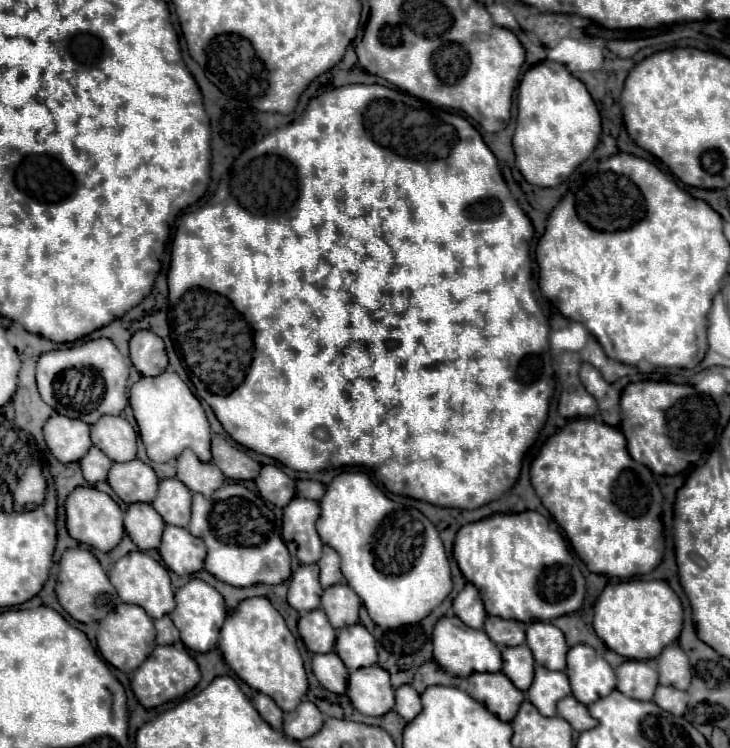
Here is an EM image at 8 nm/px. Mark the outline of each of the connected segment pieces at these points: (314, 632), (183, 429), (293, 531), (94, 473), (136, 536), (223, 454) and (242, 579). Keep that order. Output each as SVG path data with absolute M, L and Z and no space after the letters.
M320 608L300 616L298 632L310 652L332 652L336 630L330 626L326 614Z
M172 370L154 378L140 378L130 388L130 406L138 422L140 438L146 446L146 454L152 462L172 462L182 450L190 448L206 462L210 460L210 426L202 404L186 386L186 382Z
M294 498L282 516L282 538L284 542L296 542L296 558L302 564L314 564L322 554L322 540L316 532L316 520L320 506L314 500Z
M90 448L90 452L80 460L80 468L84 474L84 480L88 484L94 484L98 480L106 480L108 470L112 466L112 460L98 448Z
M130 504L124 516L126 534L140 550L158 548L164 532L164 520L150 504Z
M218 434L212 438L212 462L218 464L222 474L232 480L254 480L260 472L258 462Z
M226 484L210 498L194 494L188 532L204 540L208 548L204 568L214 578L230 586L242 588L260 582L280 584L290 578L290 554L280 534L276 532L272 510L258 494L250 492L242 484Z

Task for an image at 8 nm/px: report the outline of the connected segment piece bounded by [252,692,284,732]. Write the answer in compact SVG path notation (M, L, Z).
M256 692L254 698L252 698L252 704L254 704L254 708L258 710L258 714L262 716L262 720L266 720L276 732L282 730L282 718L284 718L284 712L274 704L274 700L272 700L270 696Z

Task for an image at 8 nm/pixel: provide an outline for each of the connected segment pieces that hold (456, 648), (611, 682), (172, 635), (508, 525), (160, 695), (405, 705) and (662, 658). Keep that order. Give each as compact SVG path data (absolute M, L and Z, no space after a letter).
M444 616L436 622L432 632L432 644L434 644L434 660L450 674L454 676L468 676L470 672L500 672L502 658L498 646L486 636L482 630L472 630L456 616Z
M576 644L568 650L568 668L572 694L582 704L592 704L616 688L616 676L610 664L588 644Z
M162 616L158 620L154 620L156 626L156 644L178 644L180 642L180 634L178 628L174 626L174 622L168 616Z
M524 510L518 514L492 514L484 520L464 524L454 540L454 558L464 578L472 582L482 596L484 608L490 616L518 620L518 622L546 622L566 614L574 614L584 600L586 584L574 556L570 554L562 534L538 512Z
M156 646L152 656L134 672L130 686L132 686L134 696L144 708L156 708L156 706L162 706L170 700L184 696L198 682L200 682L200 670L188 652L176 650L174 646Z
M408 684L396 688L396 706L394 706L394 710L396 710L404 720L412 720L412 718L422 710L418 692L416 692L412 686L408 686Z
M678 644L666 646L662 654L656 658L656 662L658 662L660 684L674 686L678 690L688 690L692 678L692 666L688 662L688 656L682 652Z

